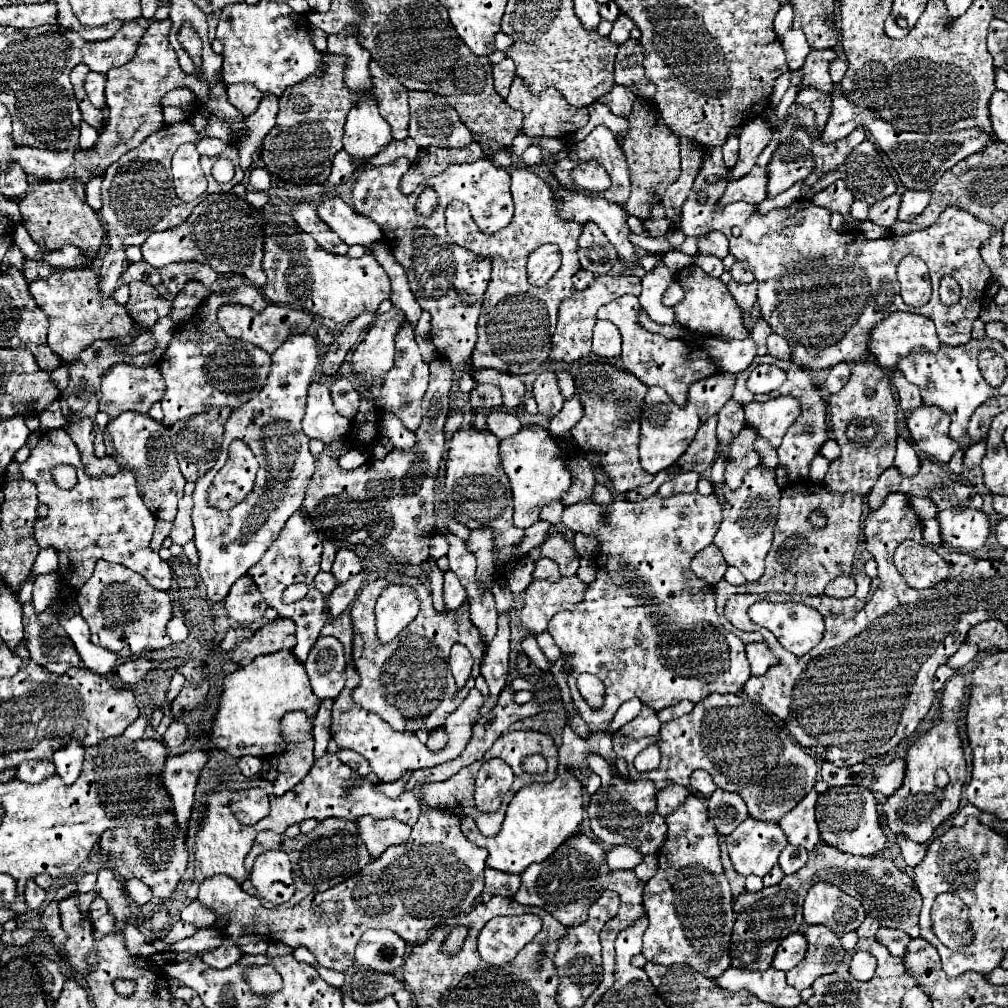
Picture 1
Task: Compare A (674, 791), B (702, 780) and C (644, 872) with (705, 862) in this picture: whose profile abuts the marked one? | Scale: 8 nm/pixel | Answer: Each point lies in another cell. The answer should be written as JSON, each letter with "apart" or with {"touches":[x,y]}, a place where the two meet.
{"A":{"touches":[676,805]},"B":{"touches":[698,794]},"C":{"touches":[657,868]}}

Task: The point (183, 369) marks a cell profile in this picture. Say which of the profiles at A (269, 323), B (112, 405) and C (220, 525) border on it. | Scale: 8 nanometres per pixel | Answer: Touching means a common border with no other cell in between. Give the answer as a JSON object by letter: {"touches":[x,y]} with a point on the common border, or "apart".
{"A":{"touches":[237,338]},"B":{"touches":[163,381]},"C":{"touches":[260,387]}}

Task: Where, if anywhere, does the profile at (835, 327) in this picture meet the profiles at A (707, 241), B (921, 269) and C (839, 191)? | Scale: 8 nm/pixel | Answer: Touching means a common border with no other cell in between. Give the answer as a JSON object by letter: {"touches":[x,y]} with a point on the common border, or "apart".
{"A":{"touches":[721,233]},"B":{"touches":[900,287]},"C":{"touches":[820,206]}}

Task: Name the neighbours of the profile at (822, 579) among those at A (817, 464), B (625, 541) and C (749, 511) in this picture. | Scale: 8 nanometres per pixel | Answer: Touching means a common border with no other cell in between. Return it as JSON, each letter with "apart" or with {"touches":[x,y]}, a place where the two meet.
{"A":{"touches":[815,481]},"B":{"touches":[715,595]},"C":{"touches":[769,548]}}

